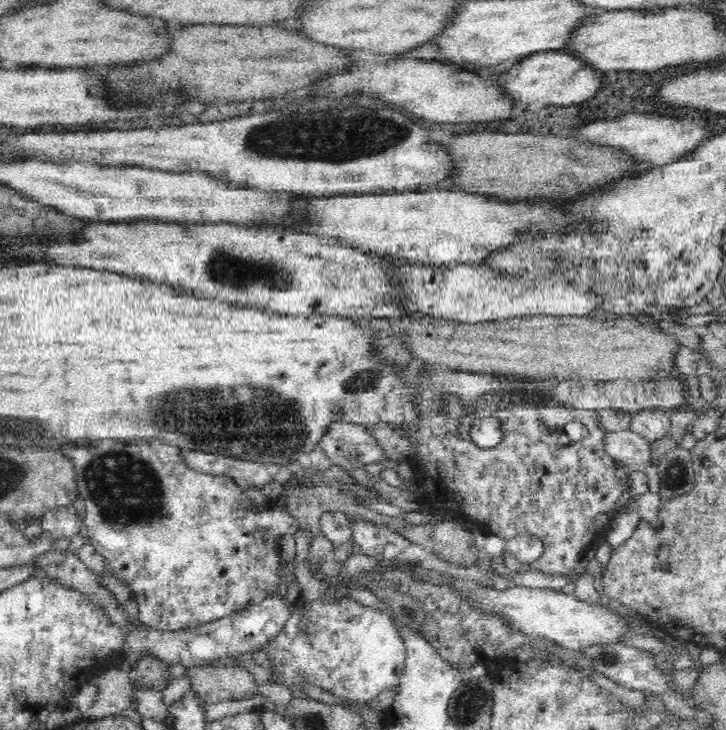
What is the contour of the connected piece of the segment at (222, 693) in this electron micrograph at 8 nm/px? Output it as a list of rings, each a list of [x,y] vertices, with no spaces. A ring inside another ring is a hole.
[[[238,665],[233,666],[194,666],[187,668],[189,692],[207,706],[224,702],[224,700],[244,700],[254,698],[258,693],[258,685],[250,672]]]

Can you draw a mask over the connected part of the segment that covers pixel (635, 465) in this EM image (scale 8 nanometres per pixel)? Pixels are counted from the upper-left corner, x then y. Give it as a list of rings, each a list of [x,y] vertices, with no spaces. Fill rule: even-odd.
[[[626,430],[607,431],[604,434],[604,446],[607,453],[614,458],[625,471],[635,473],[649,467],[651,458],[651,442],[648,439]]]

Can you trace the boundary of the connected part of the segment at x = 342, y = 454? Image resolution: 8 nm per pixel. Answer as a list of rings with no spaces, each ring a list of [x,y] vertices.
[[[336,423],[327,430],[319,446],[330,463],[344,470],[364,468],[366,464],[384,462],[384,450],[368,433],[364,425]]]

